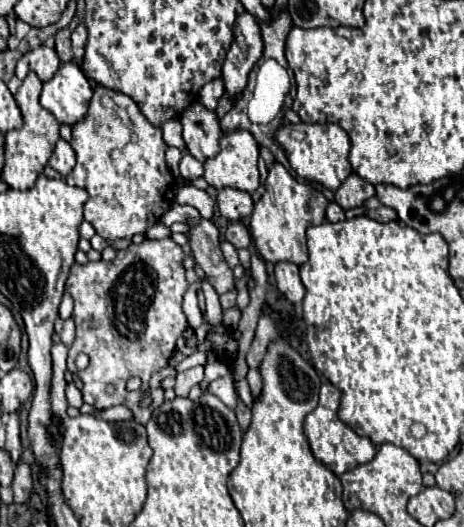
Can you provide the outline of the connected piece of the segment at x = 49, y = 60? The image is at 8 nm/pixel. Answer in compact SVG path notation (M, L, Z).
M42 45L38 49L32 49L32 51L24 53L24 57L16 65L16 77L24 79L30 71L34 71L40 77L40 81L46 83L54 77L58 67L60 67L60 61L58 61L56 51Z

